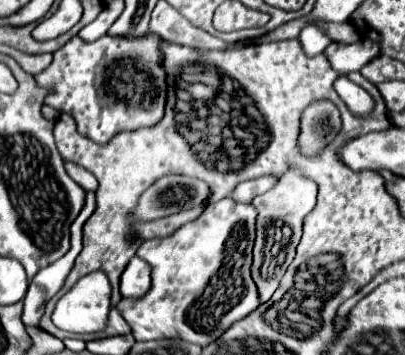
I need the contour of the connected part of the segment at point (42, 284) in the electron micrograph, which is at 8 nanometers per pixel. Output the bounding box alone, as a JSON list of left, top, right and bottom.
[21,192,95,326]

